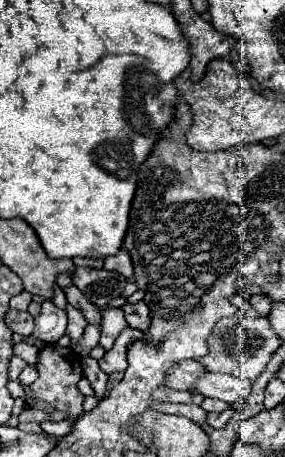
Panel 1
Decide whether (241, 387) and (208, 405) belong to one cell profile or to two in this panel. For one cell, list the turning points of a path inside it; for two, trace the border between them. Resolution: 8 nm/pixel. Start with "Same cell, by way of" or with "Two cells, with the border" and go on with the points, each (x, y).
Two cells, with the border (206, 397), (222, 400), (223, 402), (227, 402), (227, 404), (230, 404), (231, 406)

